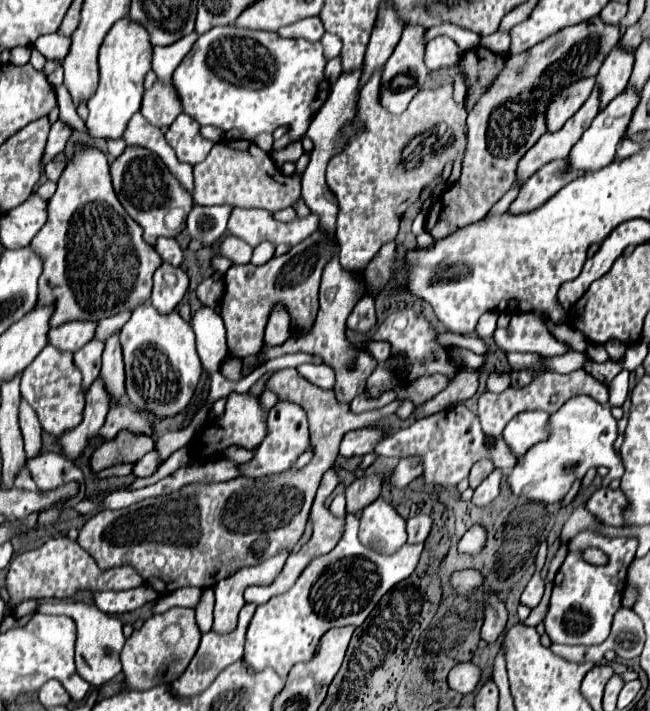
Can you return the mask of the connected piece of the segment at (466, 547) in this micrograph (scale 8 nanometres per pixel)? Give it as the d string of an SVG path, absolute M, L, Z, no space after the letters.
M473 524L457 542L457 550L461 554L479 554L487 542L487 528L483 524Z

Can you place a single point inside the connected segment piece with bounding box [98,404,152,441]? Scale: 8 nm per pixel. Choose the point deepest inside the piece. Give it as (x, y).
(125, 417)

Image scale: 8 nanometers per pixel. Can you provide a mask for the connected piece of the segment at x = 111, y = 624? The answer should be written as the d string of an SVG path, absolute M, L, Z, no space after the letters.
M47 600L41 604L39 612L45 614L65 614L73 618L77 626L77 644L75 644L75 662L77 662L77 672L91 684L91 686L101 686L103 682L111 680L115 674L121 672L121 660L119 654L123 650L126 642L123 636L123 624L117 616L105 614L99 608L85 604L85 602L73 602L73 600Z

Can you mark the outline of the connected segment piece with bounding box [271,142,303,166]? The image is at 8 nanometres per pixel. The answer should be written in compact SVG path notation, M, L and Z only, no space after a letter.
M293 142L293 144L289 144L287 148L283 148L283 150L279 150L279 152L271 152L271 158L273 158L275 164L279 166L279 164L283 164L283 162L297 162L301 154L303 154L301 142Z

